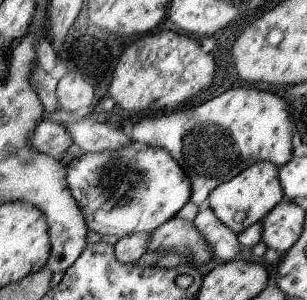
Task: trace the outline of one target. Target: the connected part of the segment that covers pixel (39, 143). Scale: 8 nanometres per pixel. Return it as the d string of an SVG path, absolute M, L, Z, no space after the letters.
M44 118L35 126L33 134L29 136L29 144L35 150L39 150L47 156L53 156L55 160L60 160L63 152L66 152L74 143L64 124L56 124L52 120Z

